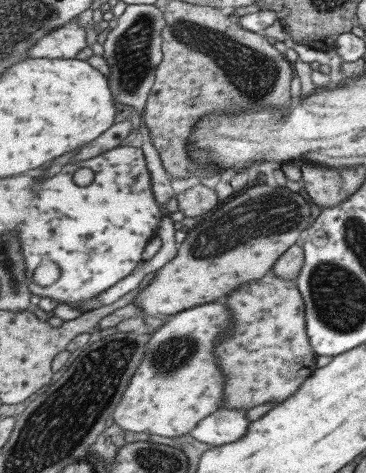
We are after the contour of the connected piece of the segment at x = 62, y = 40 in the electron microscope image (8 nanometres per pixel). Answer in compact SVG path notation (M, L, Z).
M76 18L53 29L28 50L28 57L42 59L72 59L86 47L84 28Z

